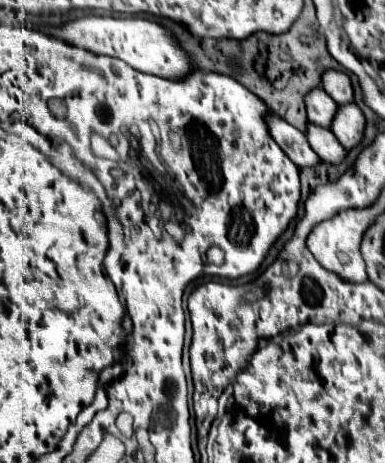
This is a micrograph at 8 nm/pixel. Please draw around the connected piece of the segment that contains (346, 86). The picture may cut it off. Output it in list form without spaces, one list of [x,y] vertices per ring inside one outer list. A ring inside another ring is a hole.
[[[327,71],[323,75],[323,89],[337,101],[337,103],[353,103],[353,85],[347,73],[341,71]]]

